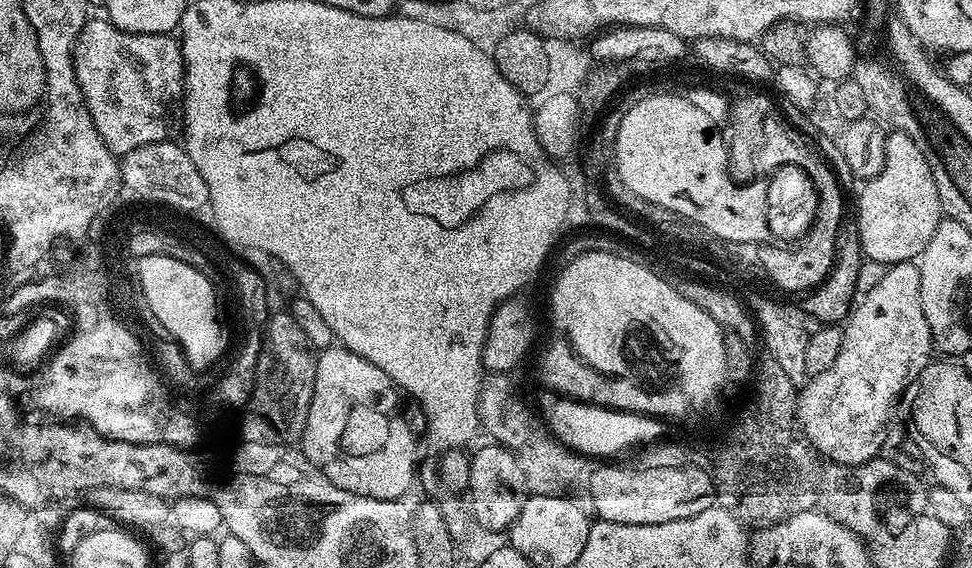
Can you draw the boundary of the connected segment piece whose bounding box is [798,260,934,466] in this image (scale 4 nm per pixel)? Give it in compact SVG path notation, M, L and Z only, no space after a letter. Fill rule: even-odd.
M907 260L887 265L882 274L882 282L878 282L870 294L855 301L843 329L838 362L834 362L830 370L811 377L807 381L809 384L805 388L803 385L798 396L800 425L808 435L808 441L815 446L821 457L828 459L829 456L833 460L831 463L836 466L861 464L881 455L888 429L897 419L896 407L900 404L900 395L919 381L920 375L933 359L934 345L930 326L922 310L919 263Z

